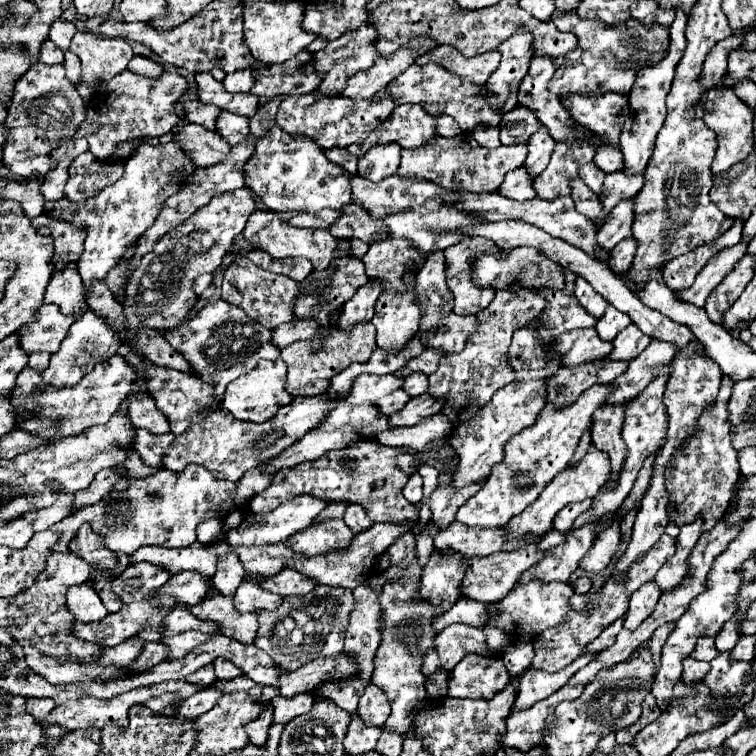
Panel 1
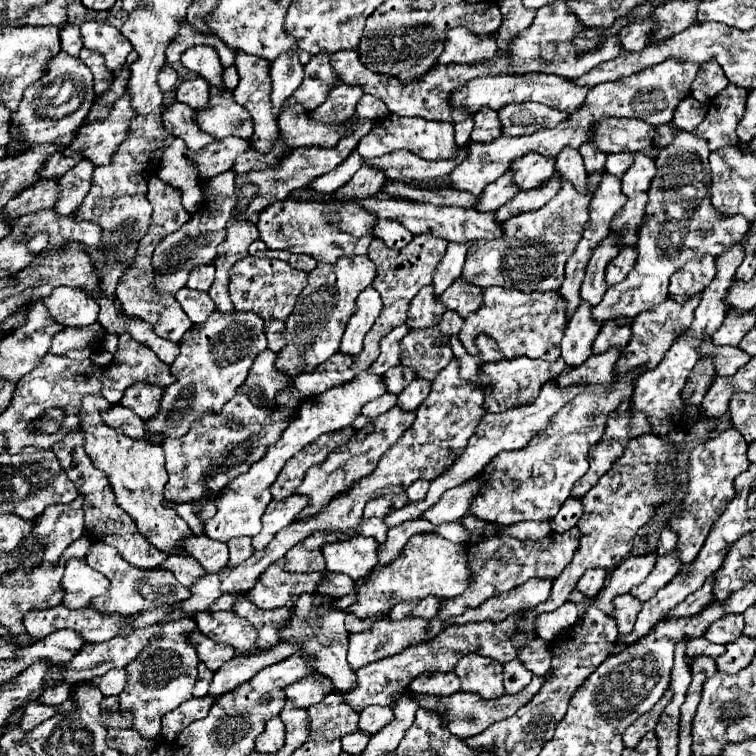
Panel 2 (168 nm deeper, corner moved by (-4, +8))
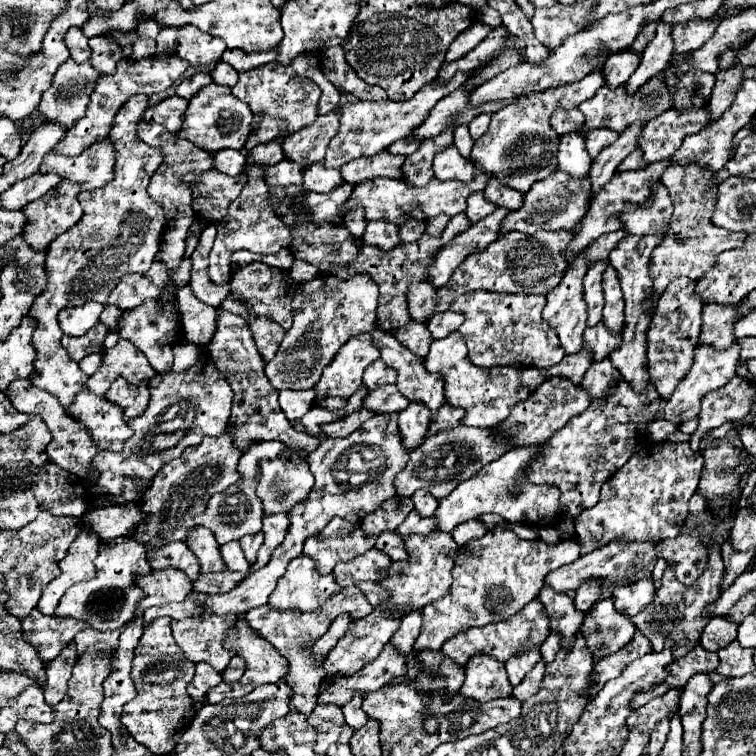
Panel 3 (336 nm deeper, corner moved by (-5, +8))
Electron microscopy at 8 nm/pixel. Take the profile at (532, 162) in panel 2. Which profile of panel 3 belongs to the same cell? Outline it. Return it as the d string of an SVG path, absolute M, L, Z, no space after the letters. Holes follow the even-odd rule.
M498 178L490 180L490 184L486 186L486 200L510 208L510 210L518 210L524 204L524 192L518 192L506 184L502 184Z

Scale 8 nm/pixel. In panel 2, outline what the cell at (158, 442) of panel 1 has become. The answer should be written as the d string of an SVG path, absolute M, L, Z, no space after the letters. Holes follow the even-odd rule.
M115 404L115 406L109 406L109 410L103 412L103 416L107 426L121 430L125 436L137 438L137 440L145 438L145 422L137 414L129 412L129 408Z

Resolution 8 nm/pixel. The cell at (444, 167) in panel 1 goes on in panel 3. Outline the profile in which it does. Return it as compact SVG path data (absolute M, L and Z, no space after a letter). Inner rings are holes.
M386 150L374 156L360 156L350 164L340 168L342 178L350 184L360 184L362 180L376 178L402 178L402 164L406 156L390 156Z

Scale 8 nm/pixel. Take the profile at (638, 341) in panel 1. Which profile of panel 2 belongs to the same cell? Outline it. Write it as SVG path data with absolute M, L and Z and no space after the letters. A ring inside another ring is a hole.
M611 348L605 354L589 356L585 364L573 368L571 372L563 372L557 376L557 384L581 384L581 386L599 386L609 384L615 378L615 364L619 360L621 352Z

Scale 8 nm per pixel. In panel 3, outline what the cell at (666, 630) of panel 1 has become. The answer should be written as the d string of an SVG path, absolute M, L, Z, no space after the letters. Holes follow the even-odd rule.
M726 542L724 546L722 546L722 560L724 560L724 578L722 578L722 584L720 584L720 590L722 588L726 588L726 586L730 586L732 584L732 580L734 578L738 578L744 570L746 570L746 566L750 564L750 560L754 558L754 550L750 550L750 552L734 552L732 548L730 548L730 544Z

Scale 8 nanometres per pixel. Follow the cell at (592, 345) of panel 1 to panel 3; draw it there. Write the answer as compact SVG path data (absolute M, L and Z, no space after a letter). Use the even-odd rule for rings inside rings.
M452 332L446 338L434 340L430 344L430 352L426 356L426 370L442 374L446 402L466 410L462 418L466 426L480 426L480 428L496 426L498 422L504 422L510 416L512 408L518 402L528 400L530 396L530 388L522 384L522 374L524 374L522 368L512 368L512 366L482 368L472 364L468 360L466 344L458 332Z

